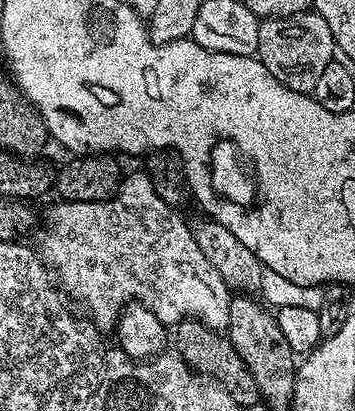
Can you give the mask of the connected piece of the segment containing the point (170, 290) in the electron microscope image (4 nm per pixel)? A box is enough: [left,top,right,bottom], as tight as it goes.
[36,174,231,332]

